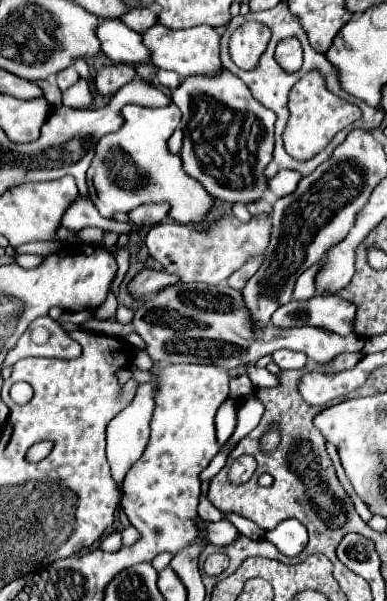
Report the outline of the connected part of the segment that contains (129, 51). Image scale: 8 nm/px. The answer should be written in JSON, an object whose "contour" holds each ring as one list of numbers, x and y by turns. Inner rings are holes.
{"contour":[[101,19,97,27,103,53,113,63,139,65,149,59,147,47,141,43,141,33,125,27,119,19]]}

